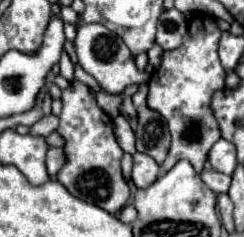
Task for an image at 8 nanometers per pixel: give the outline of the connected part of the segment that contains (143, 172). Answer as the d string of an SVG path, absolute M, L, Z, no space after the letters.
M134 153L134 169L132 169L132 183L138 189L152 185L160 175L158 163L146 153Z

